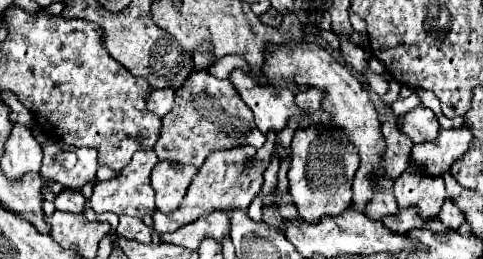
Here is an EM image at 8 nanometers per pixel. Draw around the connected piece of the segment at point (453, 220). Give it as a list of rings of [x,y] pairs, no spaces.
[[[446,199],[444,205],[442,205],[442,211],[440,211],[438,219],[440,219],[446,227],[450,227],[450,229],[458,229],[460,223],[464,221],[464,215],[462,215],[462,211],[458,211],[458,207],[456,207],[450,199]]]

